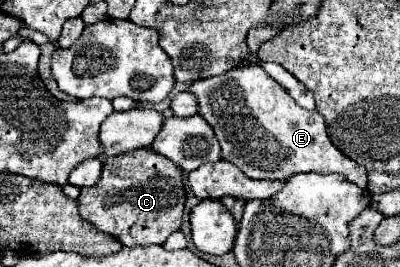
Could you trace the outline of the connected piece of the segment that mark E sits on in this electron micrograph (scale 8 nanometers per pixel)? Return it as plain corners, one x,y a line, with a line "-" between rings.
239,66
229,72
223,72
221,76
197,80
195,84
189,86
189,90
197,96
199,100
199,114
211,124
211,128
217,134
217,140
221,142
223,158
231,164
235,164
245,176
249,178
275,178
275,180
287,180
293,174
299,172
319,172
319,174
329,174
337,172
349,178
349,182
367,188
367,170
361,168
355,160
347,158
341,150
331,144
323,116
317,110
305,110
295,100
283,90
281,84
277,84
271,76
263,72
261,66

